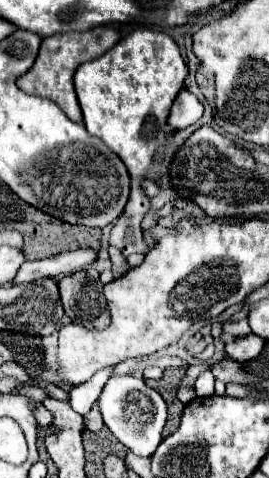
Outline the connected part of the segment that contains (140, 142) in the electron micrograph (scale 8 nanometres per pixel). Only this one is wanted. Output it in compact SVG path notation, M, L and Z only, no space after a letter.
M151 29L133 31L105 55L83 63L75 71L73 83L87 131L103 139L111 151L121 157L131 175L129 203L109 237L109 245L121 249L125 257L131 253L145 255L149 251L139 225L143 215L149 211L149 199L141 191L141 179L145 179L159 145L167 141L163 125L167 125L169 109L181 91L187 73L177 43L169 35Z

